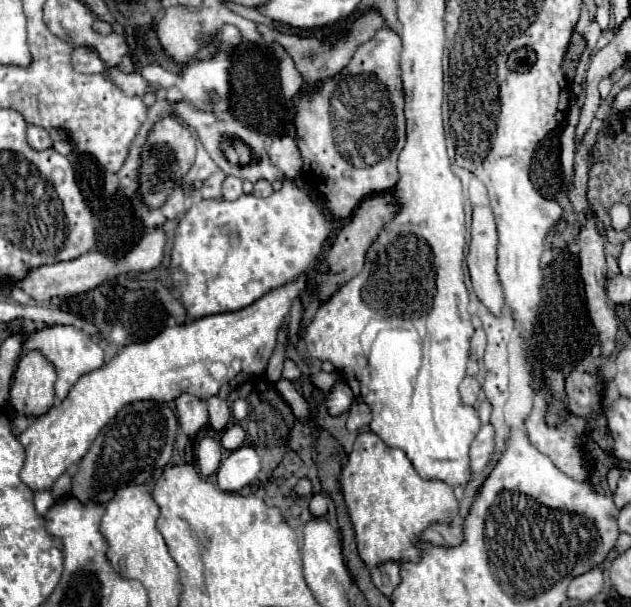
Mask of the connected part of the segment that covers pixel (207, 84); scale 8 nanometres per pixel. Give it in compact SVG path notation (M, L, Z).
M224 25L224 29L222 29L220 35L222 35L220 37L220 47L218 47L218 51L216 51L214 57L204 59L204 61L192 61L180 73L166 71L160 65L148 65L148 67L140 69L142 77L146 77L150 83L166 87L166 89L168 87L180 89L180 93L184 95L184 99L190 101L192 105L196 105L202 111L212 111L214 115L226 113L230 109L230 65L232 65L234 51L242 43L242 33L234 25Z

